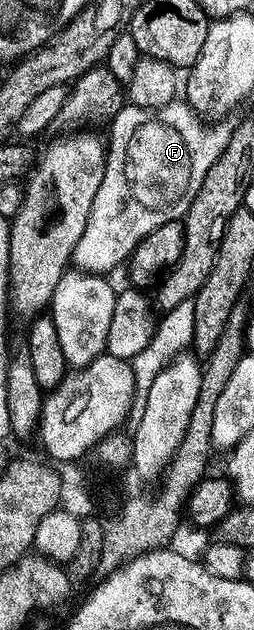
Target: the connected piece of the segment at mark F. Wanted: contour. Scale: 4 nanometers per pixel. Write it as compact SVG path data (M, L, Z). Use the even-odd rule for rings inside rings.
M180 99L174 100L170 104L163 105L160 108L140 108L131 103L121 108L118 115L116 115L108 125L110 135L106 137L107 153L104 177L100 188L94 196L94 203L92 203L92 209L90 209L90 215L82 237L80 237L73 250L71 260L73 266L81 272L99 273L101 275L110 273L110 270L119 264L121 266L128 257L131 256L133 250L137 247L137 243L148 235L150 231L154 231L157 227L162 227L163 223L181 220L183 216L188 213L190 203L194 201L194 196L196 196L197 192L201 189L202 182L209 173L210 167L221 157L222 151L226 149L226 145L229 143L230 135L234 127L232 123L229 124L228 122L230 121L220 119L211 123L205 123L202 117L193 111L186 102Z

